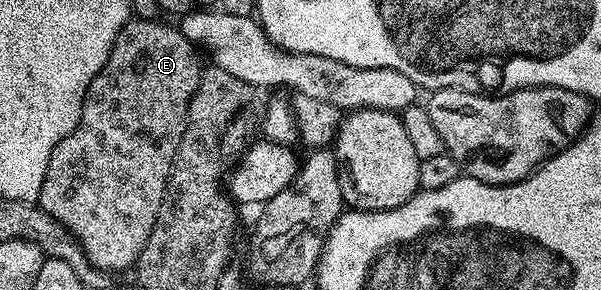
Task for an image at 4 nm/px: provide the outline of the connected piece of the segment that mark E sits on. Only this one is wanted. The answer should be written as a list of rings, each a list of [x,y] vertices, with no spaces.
[[[131,19],[126,22],[126,26],[120,31],[112,51],[108,55],[108,63],[92,79],[92,83],[86,92],[86,98],[82,104],[82,114],[80,123],[52,151],[48,159],[48,171],[44,175],[44,183],[40,187],[40,195],[37,199],[37,206],[43,209],[48,215],[52,215],[66,229],[66,232],[78,242],[87,260],[94,265],[95,269],[111,271],[110,269],[126,269],[135,264],[138,256],[142,254],[142,249],[148,243],[148,235],[152,235],[152,227],[156,223],[156,215],[160,211],[160,203],[166,194],[166,180],[170,177],[170,168],[174,166],[174,156],[180,147],[180,139],[184,135],[186,126],[186,116],[192,95],[202,78],[204,68],[203,62],[198,62],[199,50],[196,46],[181,34],[178,27],[173,24],[165,25],[162,19],[143,21],[141,19]]]

